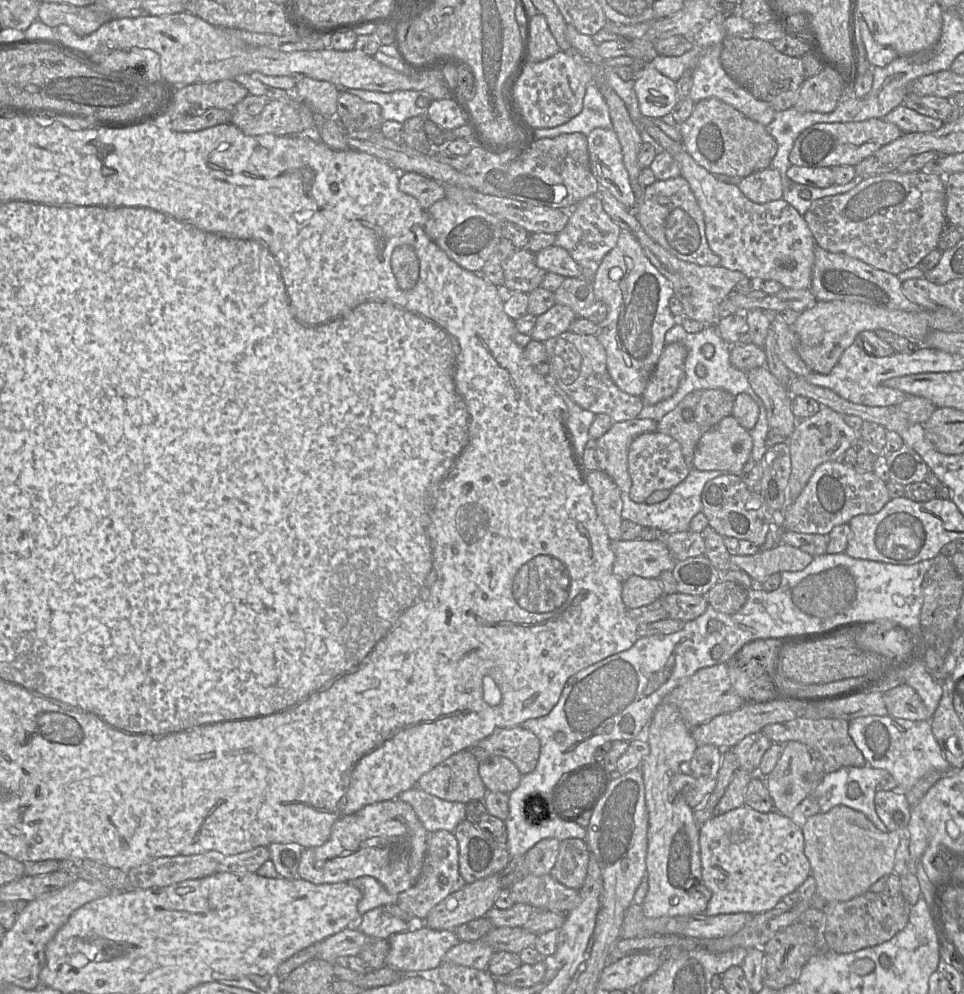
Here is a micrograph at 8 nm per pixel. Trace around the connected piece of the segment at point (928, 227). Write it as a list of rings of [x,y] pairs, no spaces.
[[[884,173],[863,181],[847,193],[815,200],[805,219],[817,246],[832,253],[843,253],[893,275],[918,266],[922,259],[938,248],[946,224],[945,177],[934,173]]]

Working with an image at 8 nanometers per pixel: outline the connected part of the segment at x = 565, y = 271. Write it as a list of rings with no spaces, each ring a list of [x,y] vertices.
[[[555,245],[542,249],[536,254],[536,265],[546,272],[553,272],[563,277],[579,278],[582,276],[581,267],[569,252]]]

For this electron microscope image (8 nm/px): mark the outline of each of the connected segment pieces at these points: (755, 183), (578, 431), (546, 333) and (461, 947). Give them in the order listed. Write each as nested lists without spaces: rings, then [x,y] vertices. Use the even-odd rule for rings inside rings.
[[[772,167],[742,178],[737,186],[749,200],[757,204],[765,204],[783,197],[781,175]]]
[[[547,374],[544,376],[546,382],[556,391],[556,393],[564,400],[568,407],[569,417],[567,420],[567,428],[570,433],[571,445],[573,451],[578,458],[578,467],[582,467],[582,456],[585,445],[590,439],[589,429],[594,421],[596,414],[581,408],[575,403],[569,395],[558,385],[556,379]]]
[[[556,303],[548,311],[537,317],[531,337],[534,340],[545,342],[568,331],[570,324],[576,318],[576,314],[570,307]]]
[[[484,939],[470,942],[461,941],[445,954],[443,961],[478,970],[487,970],[494,953],[492,947]]]

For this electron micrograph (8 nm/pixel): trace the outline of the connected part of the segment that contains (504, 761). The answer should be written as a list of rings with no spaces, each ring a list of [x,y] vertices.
[[[503,756],[480,761],[479,775],[488,791],[506,794],[518,787],[522,777],[516,765]]]

